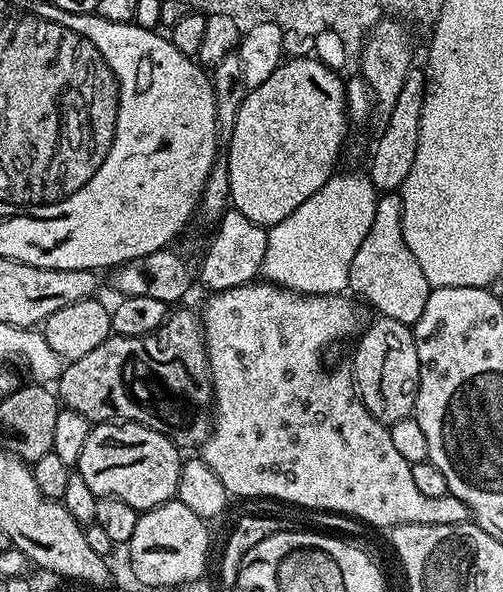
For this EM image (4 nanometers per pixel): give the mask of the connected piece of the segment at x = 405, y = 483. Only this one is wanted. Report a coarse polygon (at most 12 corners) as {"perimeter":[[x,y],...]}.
{"perimeter":[[264,279],[200,310],[199,457],[234,498],[464,525],[325,348],[348,296]]}

